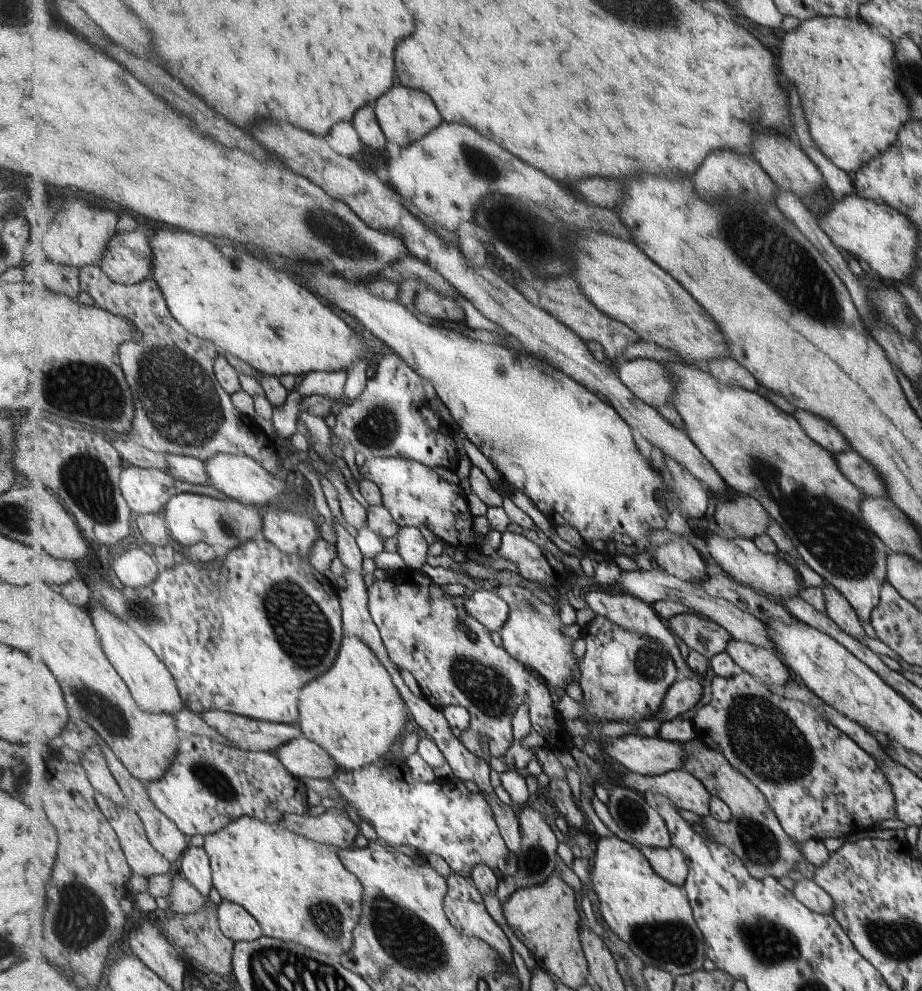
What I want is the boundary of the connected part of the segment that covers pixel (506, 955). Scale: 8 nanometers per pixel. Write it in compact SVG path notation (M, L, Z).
M451 874L448 878L450 883L450 890L445 900L443 900L443 910L445 914L448 914L453 929L458 928L461 934L465 936L477 938L488 942L494 949L500 952L500 958L507 964L507 966L513 964L513 948L511 942L507 938L507 934L499 928L499 924L491 918L491 914L487 912L487 906L485 906L485 900L480 894L478 887L473 885L473 881L460 874Z

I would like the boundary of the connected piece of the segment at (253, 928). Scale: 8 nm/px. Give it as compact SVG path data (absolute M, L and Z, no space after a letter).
M222 899L217 913L223 932L236 943L256 941L264 935L259 921L244 906L231 899Z

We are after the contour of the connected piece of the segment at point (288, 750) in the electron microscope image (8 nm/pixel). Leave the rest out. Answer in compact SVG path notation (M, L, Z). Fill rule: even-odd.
M294 738L275 754L283 762L283 766L287 766L287 770L293 772L295 776L301 776L301 780L333 779L335 775L343 771L336 759L331 754L327 754L325 748L321 748L317 742L309 738Z

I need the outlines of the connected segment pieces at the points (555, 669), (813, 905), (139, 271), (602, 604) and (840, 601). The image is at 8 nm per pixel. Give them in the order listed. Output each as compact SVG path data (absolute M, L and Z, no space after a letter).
M521 588L519 610L513 610L511 602L507 604L509 604L509 620L499 630L503 648L546 683L563 691L565 686L576 678L573 672L579 668L579 660L574 653L576 640L565 634L565 624L561 622L560 611L556 611L551 603L543 603L527 588Z
M803 878L795 882L794 895L817 914L834 916L836 902L834 898L815 880Z
M140 230L117 233L98 265L116 283L132 285L141 282L152 272L150 238Z
M590 587L587 588L582 595L586 604L590 606L596 616L606 616L613 622L624 626L628 631L639 633L640 636L651 635L652 637L658 638L664 644L664 647L673 655L678 666L678 671L680 672L680 677L695 677L697 680L702 680L700 675L693 672L692 668L688 665L688 662L682 655L677 636L671 634L671 630L665 625L666 621L657 614L654 608L649 606L649 603L646 603L640 598L632 597L629 594L613 596L613 594L607 594L607 592L601 592L601 590L595 590Z
M831 584L829 587L824 587L823 590L826 594L827 613L839 625L839 628L856 639L865 638L867 634L860 622L860 616L845 595Z

